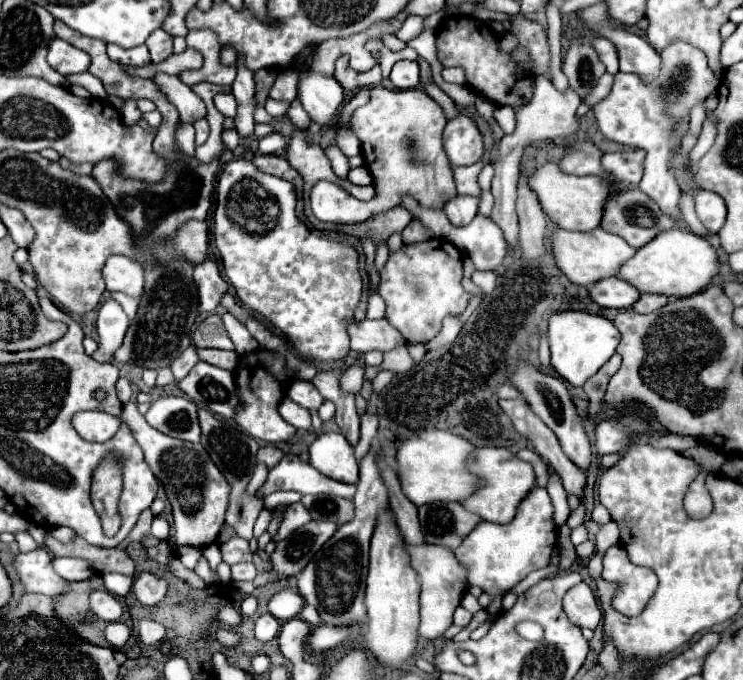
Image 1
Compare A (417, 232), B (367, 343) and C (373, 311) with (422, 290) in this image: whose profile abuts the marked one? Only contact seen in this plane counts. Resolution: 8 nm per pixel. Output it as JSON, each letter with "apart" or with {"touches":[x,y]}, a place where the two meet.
{"A":{"touches":[418,242]},"B":{"touches":[396,329]},"C":{"touches":[384,302]}}

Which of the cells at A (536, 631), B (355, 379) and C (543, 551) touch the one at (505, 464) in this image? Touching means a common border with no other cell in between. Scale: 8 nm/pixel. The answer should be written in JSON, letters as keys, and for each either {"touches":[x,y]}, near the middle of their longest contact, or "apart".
{"A":"apart","B":"apart","C":{"touches":[514,515]}}

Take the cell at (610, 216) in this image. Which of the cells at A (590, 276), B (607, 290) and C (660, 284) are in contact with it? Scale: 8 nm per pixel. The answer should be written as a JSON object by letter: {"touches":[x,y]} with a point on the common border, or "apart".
{"A":{"touches":[618,236]},"B":"apart","C":{"touches":[656,236]}}

